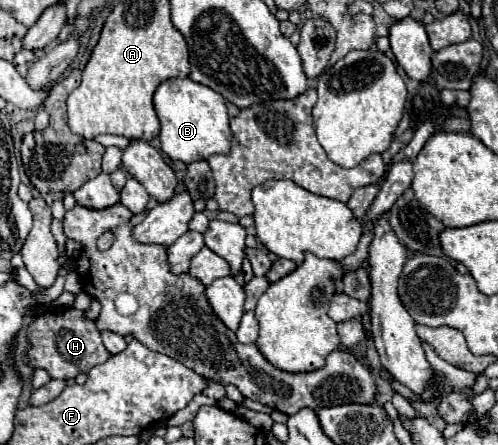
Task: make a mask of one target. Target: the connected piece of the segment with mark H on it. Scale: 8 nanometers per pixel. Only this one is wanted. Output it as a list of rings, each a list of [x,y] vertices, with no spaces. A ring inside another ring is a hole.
[[[50,309],[40,313],[28,327],[28,341],[30,365],[46,369],[52,379],[74,379],[110,357],[94,321],[84,319],[84,313],[78,309]]]

